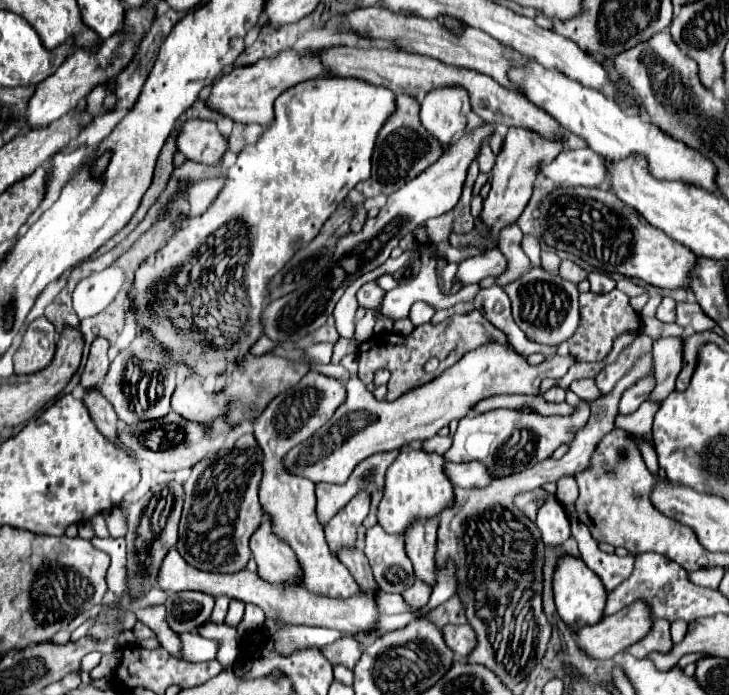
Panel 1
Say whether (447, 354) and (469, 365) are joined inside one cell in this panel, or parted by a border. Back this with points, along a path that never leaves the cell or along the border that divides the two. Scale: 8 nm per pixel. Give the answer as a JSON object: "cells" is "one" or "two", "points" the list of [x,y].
{"cells":"two","points":[[423,386],[431,382],[437,375],[442,374],[444,370],[457,364],[468,352],[475,350],[478,346],[489,341],[501,342],[503,344]]}

